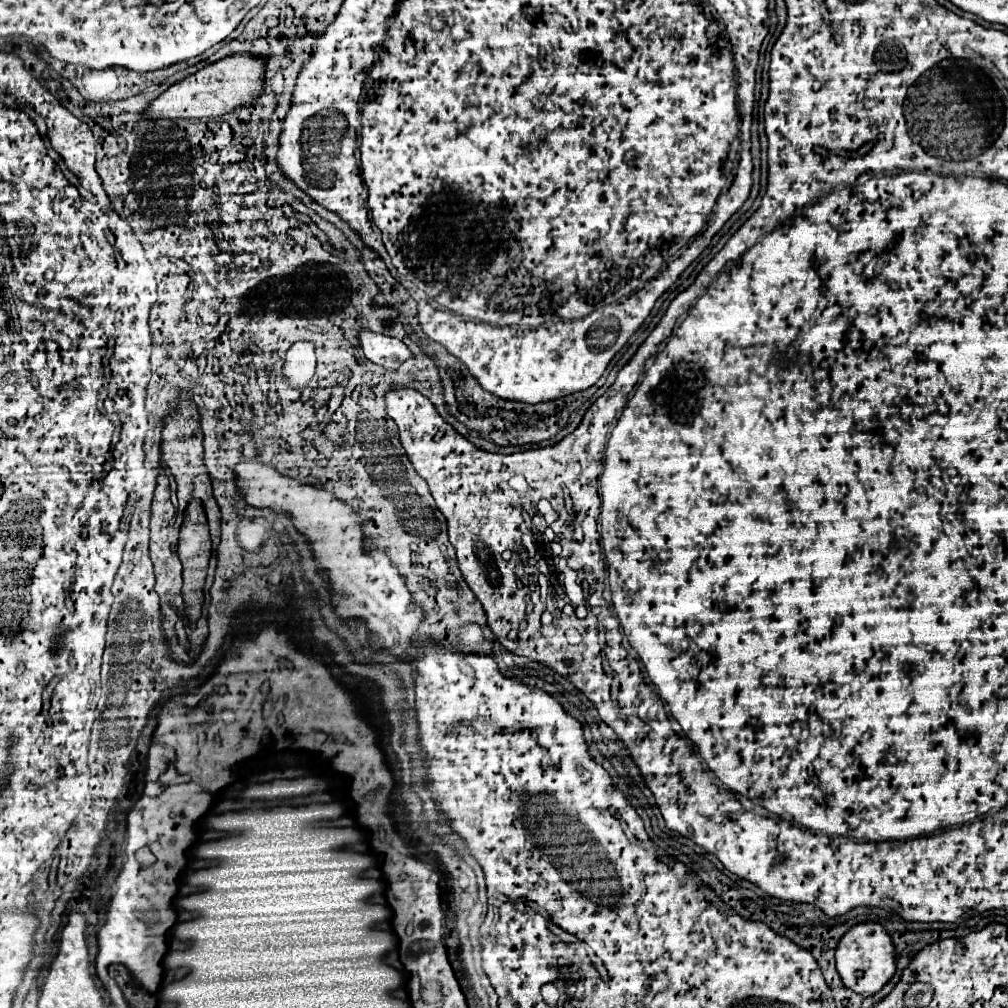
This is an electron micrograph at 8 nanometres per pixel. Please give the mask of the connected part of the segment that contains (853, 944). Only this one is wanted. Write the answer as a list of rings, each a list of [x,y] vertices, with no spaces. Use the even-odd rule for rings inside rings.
[[[863,922],[853,926],[837,946],[837,972],[847,988],[853,988],[859,994],[877,994],[895,974],[895,946],[887,930],[877,922]]]

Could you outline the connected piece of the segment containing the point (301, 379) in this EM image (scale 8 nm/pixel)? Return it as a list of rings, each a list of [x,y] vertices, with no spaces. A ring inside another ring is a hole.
[[[295,342],[287,350],[283,374],[291,386],[307,384],[315,374],[315,346],[311,342]]]

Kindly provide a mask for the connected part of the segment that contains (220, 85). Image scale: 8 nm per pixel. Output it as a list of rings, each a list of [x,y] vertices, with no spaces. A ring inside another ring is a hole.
[[[229,56],[215,64],[209,64],[187,76],[183,82],[173,84],[167,92],[163,92],[145,112],[147,118],[169,118],[169,120],[183,120],[183,118],[197,118],[197,120],[211,120],[217,116],[225,116],[239,104],[251,102],[263,92],[263,70],[267,62],[259,62],[259,58],[239,58]]]

